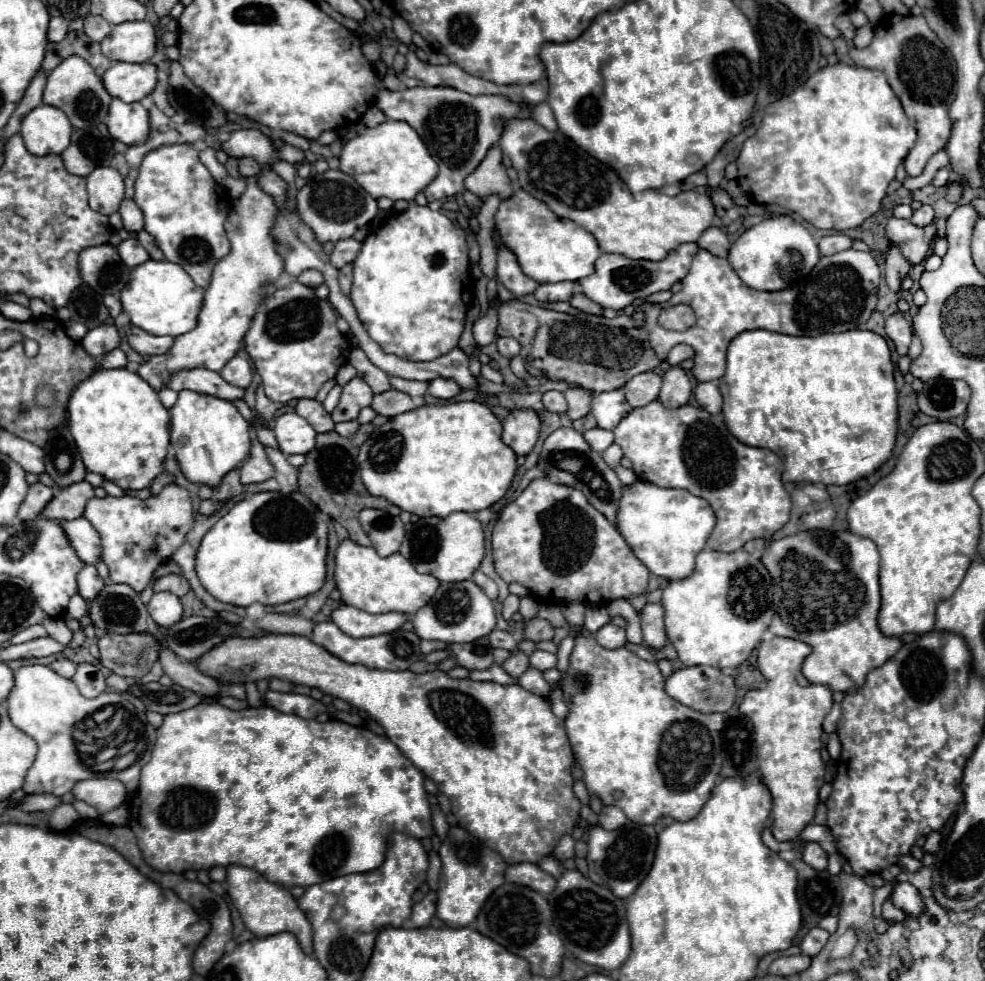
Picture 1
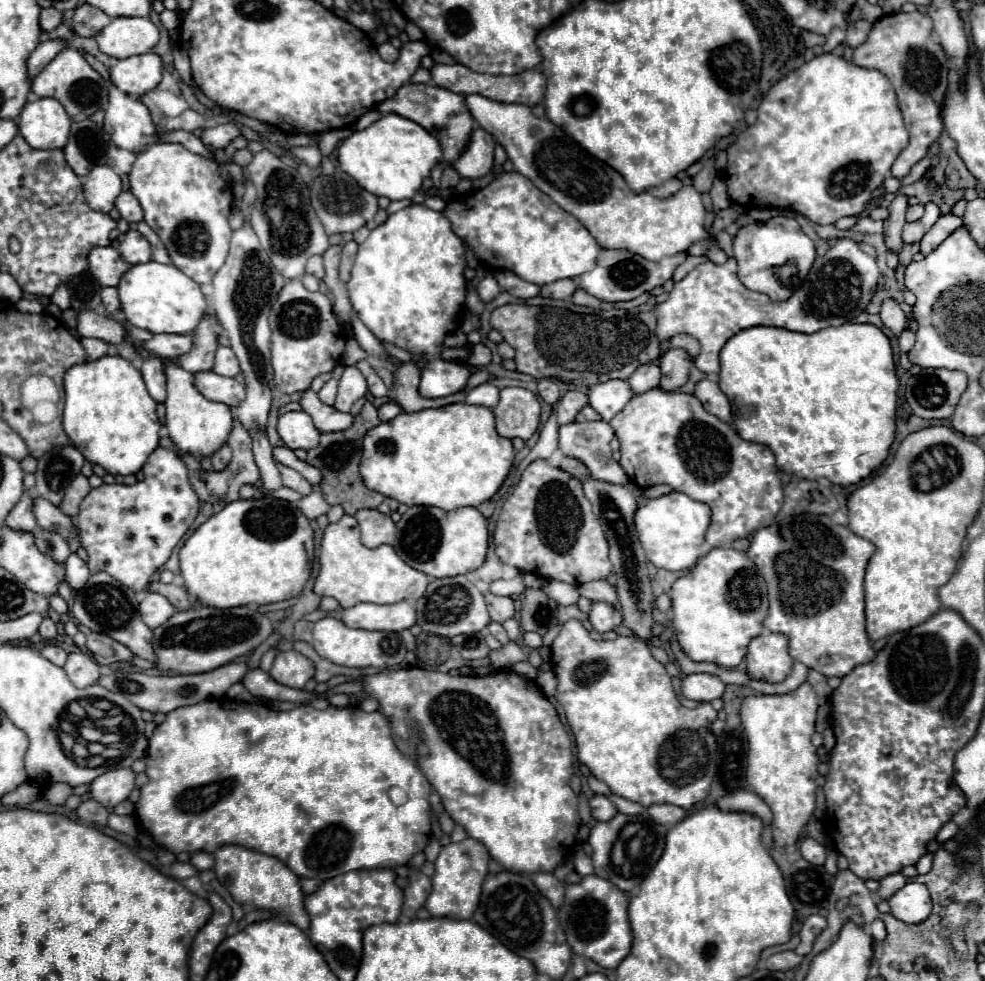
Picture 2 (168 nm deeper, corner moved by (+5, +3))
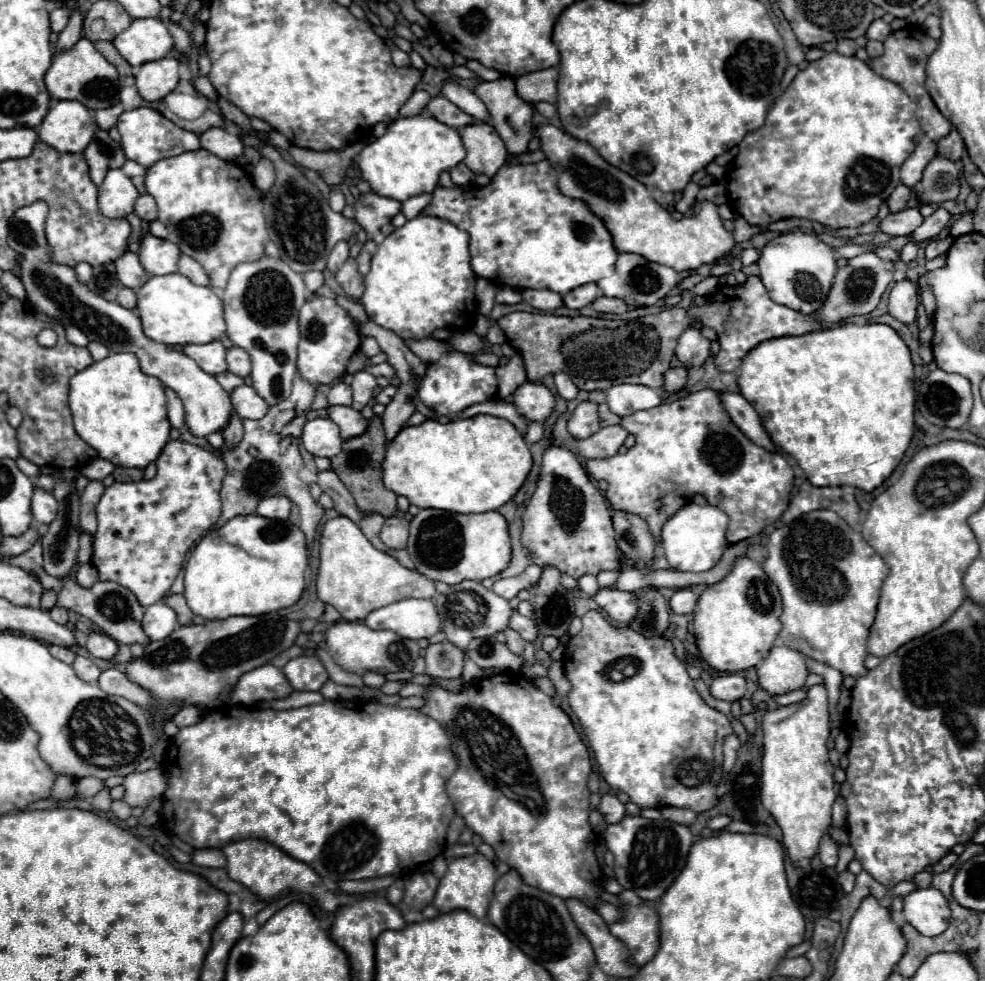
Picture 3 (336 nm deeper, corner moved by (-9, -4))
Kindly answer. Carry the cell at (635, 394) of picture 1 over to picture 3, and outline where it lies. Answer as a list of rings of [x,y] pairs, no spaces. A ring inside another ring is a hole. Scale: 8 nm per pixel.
[[[679,366],[679,368],[669,368],[667,376],[665,376],[665,390],[677,392],[687,384],[687,368]]]

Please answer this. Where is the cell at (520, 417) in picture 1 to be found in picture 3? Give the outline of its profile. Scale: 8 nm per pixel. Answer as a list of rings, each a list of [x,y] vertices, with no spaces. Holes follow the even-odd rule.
[[[523,382],[515,390],[515,406],[527,420],[545,422],[545,418],[553,412],[555,396],[551,390],[537,382]]]

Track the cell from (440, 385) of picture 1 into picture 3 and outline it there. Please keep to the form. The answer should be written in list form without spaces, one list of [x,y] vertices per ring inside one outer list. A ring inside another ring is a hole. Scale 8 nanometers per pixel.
[[[445,352],[437,362],[427,366],[427,372],[421,378],[419,388],[417,388],[417,398],[427,408],[431,408],[435,414],[447,416],[447,418],[457,418],[465,408],[469,408],[477,402],[487,402],[487,400],[495,398],[495,394],[497,394],[495,368],[483,366],[483,364],[475,362],[473,356],[471,358],[467,358],[467,356],[471,356],[471,354]]]

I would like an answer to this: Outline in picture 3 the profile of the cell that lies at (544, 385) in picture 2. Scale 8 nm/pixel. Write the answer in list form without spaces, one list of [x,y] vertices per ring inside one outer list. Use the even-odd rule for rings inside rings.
[[[559,372],[555,374],[555,386],[557,386],[557,392],[565,398],[565,400],[573,400],[579,392],[579,388],[573,384],[571,376],[567,376],[565,372]]]

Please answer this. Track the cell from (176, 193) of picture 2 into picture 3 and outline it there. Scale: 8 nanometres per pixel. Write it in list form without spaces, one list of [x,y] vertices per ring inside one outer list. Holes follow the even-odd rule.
[[[207,150],[183,152],[179,156],[155,162],[145,174],[145,186],[157,202],[159,220],[167,226],[169,240],[175,242],[183,254],[203,264],[215,290],[223,290],[227,286],[229,274],[237,264],[259,260],[265,256],[265,242],[269,240],[263,216],[265,192],[259,190],[251,182],[251,178],[247,178],[247,172],[235,162],[221,160]]]

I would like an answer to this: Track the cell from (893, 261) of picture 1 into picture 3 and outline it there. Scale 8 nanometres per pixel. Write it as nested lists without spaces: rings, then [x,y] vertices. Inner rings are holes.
[[[935,156],[923,172],[923,202],[933,204],[937,200],[953,200],[959,194],[959,170],[953,160]]]

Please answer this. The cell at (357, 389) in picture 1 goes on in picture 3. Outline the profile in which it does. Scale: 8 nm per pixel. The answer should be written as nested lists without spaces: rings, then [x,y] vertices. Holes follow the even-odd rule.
[[[365,370],[361,372],[355,372],[353,376],[353,384],[351,384],[351,390],[353,390],[353,408],[355,410],[361,410],[369,398],[373,396],[377,388],[377,378]]]

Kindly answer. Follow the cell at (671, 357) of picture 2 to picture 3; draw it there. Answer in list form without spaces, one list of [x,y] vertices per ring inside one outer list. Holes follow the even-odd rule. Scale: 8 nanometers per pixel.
[[[689,326],[683,330],[683,334],[677,340],[677,358],[683,362],[683,366],[701,366],[709,358],[709,340],[701,334],[699,328]]]

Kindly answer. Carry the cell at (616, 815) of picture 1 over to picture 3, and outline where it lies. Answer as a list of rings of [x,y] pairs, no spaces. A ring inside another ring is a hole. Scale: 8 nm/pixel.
[[[603,794],[599,812],[605,816],[607,824],[615,824],[625,816],[625,806],[619,802],[619,798],[615,794]]]

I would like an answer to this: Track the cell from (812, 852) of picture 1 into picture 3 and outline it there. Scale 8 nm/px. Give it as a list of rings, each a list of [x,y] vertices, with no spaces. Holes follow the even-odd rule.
[[[829,836],[823,838],[821,844],[819,844],[819,858],[821,858],[821,862],[825,866],[835,866],[837,864],[837,850],[839,850],[839,846]]]

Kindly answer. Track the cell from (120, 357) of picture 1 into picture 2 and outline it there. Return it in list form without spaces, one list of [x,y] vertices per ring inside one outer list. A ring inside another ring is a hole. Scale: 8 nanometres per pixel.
[[[81,339],[81,343],[83,343],[89,359],[93,359],[93,361],[105,357],[107,351],[109,351],[109,345],[105,341],[101,341],[101,339]]]

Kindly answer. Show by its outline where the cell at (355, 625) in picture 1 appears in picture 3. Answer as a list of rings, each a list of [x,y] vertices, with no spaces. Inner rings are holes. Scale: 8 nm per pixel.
[[[407,598],[377,608],[371,612],[371,616],[367,616],[365,624],[369,628],[387,628],[399,632],[399,636],[411,640],[431,638],[443,626],[435,602],[423,598]]]

